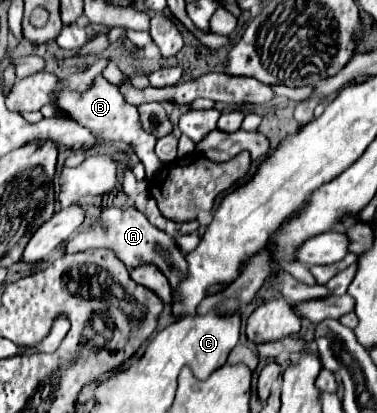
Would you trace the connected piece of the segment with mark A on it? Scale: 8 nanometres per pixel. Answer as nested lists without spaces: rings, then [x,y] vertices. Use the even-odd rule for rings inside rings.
[[[105,208],[99,220],[83,226],[83,230],[77,232],[67,242],[67,252],[79,252],[79,250],[89,250],[89,248],[113,250],[127,264],[127,268],[135,268],[139,264],[151,262],[167,276],[173,288],[187,276],[185,254],[177,248],[171,236],[155,228],[137,208]]]

